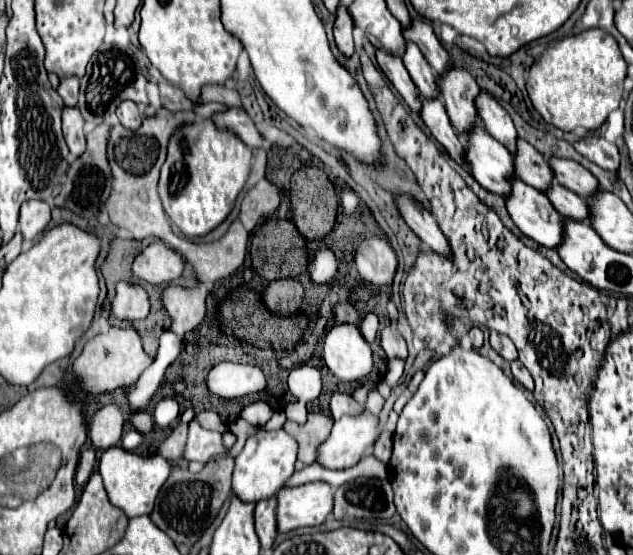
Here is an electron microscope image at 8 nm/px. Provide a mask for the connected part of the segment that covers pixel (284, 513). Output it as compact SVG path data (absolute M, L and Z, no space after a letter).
M326 482L282 488L276 496L278 532L290 532L302 526L320 526L332 510L332 492L332 486Z

